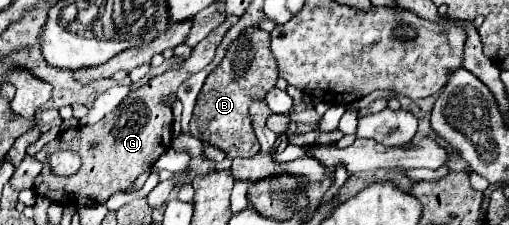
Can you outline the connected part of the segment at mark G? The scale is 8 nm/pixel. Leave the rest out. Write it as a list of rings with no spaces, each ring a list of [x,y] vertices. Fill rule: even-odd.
[[[228,16],[220,28],[212,30],[190,54],[186,64],[180,70],[174,72],[164,72],[160,76],[150,78],[144,86],[132,90],[116,110],[106,114],[100,122],[94,126],[76,126],[72,130],[64,130],[56,136],[56,140],[48,142],[38,154],[38,160],[48,160],[52,154],[62,152],[62,150],[72,150],[78,152],[82,158],[82,166],[76,174],[72,176],[58,176],[50,170],[50,164],[44,162],[44,168],[40,176],[36,178],[34,192],[38,196],[46,196],[52,202],[62,202],[64,206],[92,206],[92,204],[102,204],[108,196],[126,190],[132,186],[132,182],[138,178],[138,174],[148,172],[156,160],[170,148],[172,142],[172,108],[164,104],[164,98],[170,94],[176,94],[178,86],[192,76],[194,72],[202,70],[204,66],[210,64],[214,58],[214,50],[220,44],[222,36],[230,26],[236,24],[236,16]],[[92,144],[98,144],[92,148]]]

